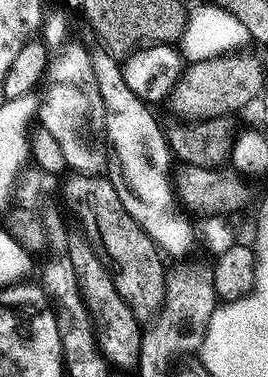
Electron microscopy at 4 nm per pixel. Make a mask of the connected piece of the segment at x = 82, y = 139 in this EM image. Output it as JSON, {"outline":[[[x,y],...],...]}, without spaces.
{"outline":[[[67,42],[49,57],[45,77],[40,84],[36,120],[41,128],[52,134],[52,138],[56,138],[60,151],[64,154],[67,169],[98,174],[103,171],[106,156],[108,160],[108,145],[104,98],[100,98],[96,74],[92,74],[90,54],[89,47]]]}

